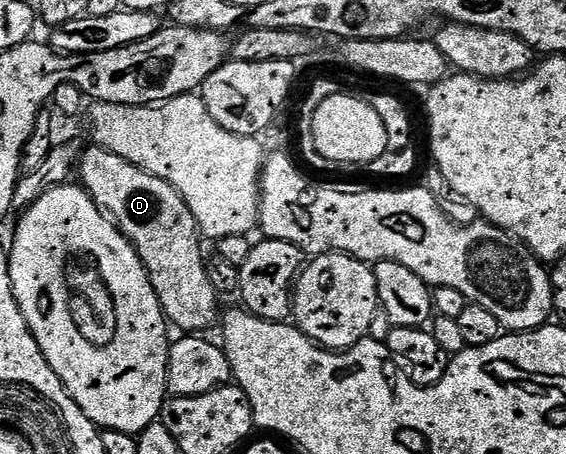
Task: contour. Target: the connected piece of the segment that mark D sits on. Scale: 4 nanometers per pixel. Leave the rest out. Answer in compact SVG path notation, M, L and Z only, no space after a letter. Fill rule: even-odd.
M98 147L82 154L77 173L83 176L81 184L96 205L135 246L168 322L183 329L179 331L207 331L203 329L214 321L216 324L220 298L213 283L209 283L208 262L203 261L203 249L199 246L199 225L179 192L165 179L157 179L157 175L149 175L141 167L121 159L121 155Z

